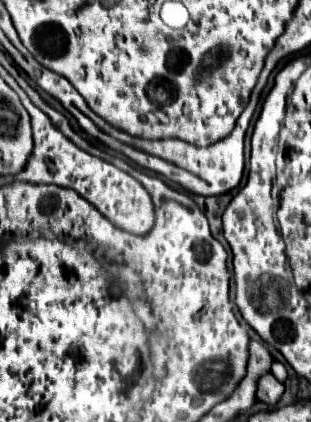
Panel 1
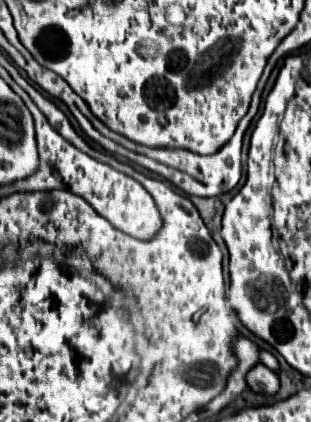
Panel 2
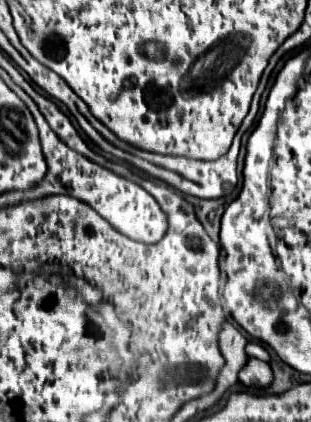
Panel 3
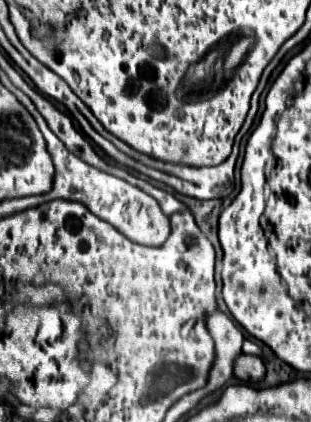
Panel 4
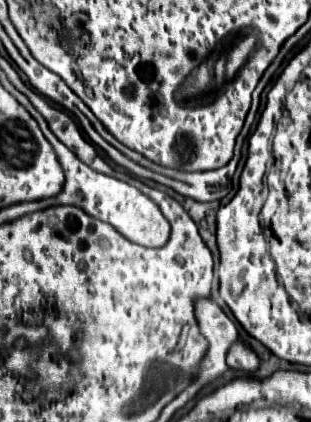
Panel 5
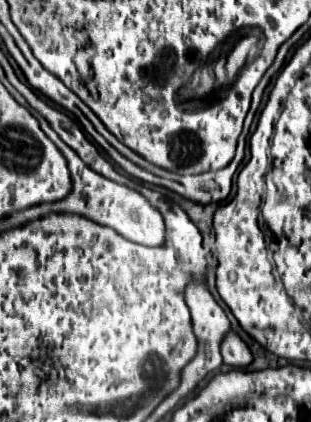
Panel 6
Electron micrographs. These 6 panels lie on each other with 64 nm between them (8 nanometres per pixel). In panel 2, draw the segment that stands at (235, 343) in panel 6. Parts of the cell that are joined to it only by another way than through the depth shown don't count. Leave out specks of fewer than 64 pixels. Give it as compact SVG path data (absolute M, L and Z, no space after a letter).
M256 364L248 376L246 376L246 384L250 390L258 392L258 394L268 394L272 396L278 390L278 376L264 364Z

